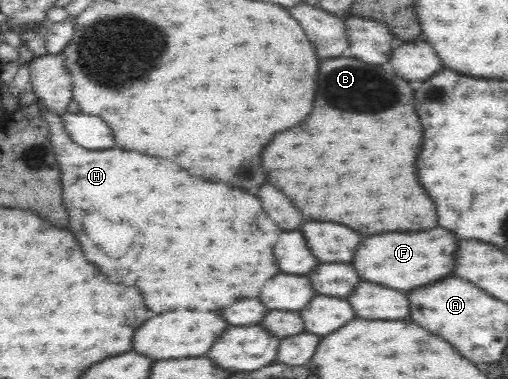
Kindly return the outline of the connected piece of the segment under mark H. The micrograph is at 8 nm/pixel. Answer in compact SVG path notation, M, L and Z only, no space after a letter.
M35 105L38 116L48 127L49 141L62 181L62 201L70 215L72 235L82 245L84 257L90 259L90 263L94 263L106 277L112 277L116 283L134 285L142 291L148 319L180 309L198 313L218 311L219 315L222 307L228 307L238 299L258 297L266 281L279 272L272 247L280 237L280 229L262 211L256 197L240 189L228 189L224 183L210 183L190 177L188 171L176 163L172 163L170 171L154 157L134 151L87 151L70 140L58 114L50 114L44 111L44 106Z

